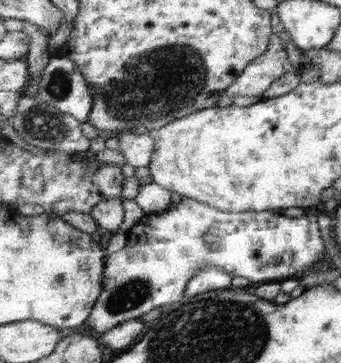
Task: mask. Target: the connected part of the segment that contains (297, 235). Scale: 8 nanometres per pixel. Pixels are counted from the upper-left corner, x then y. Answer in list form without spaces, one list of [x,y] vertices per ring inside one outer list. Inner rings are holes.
[[[187,197],[174,203],[167,212],[145,214],[126,232],[126,236],[125,247],[107,255],[104,291],[92,310],[92,316],[82,326],[83,330],[97,336],[112,331],[126,320],[140,318],[155,308],[180,302],[186,298],[186,288],[192,278],[205,267],[219,267],[233,276],[247,278],[250,282],[275,283],[297,277],[325,254],[325,242],[321,238],[317,216],[313,214],[303,214],[296,218],[287,217],[281,211],[223,212]]]

